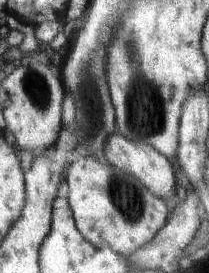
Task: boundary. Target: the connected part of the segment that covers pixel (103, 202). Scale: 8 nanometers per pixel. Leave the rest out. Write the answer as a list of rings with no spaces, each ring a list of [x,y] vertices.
[[[81,155],[65,171],[68,197],[76,225],[92,245],[104,242],[124,257],[131,256],[150,243],[165,227],[168,209],[164,199],[155,194],[130,172],[103,165],[92,156]]]

